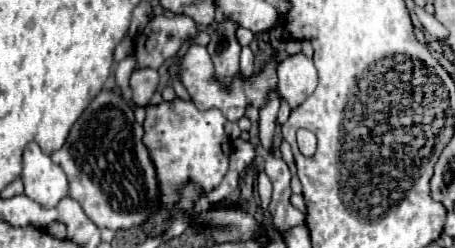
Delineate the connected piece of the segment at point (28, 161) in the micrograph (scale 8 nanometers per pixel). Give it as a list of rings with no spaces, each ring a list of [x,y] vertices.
[[[31,142],[23,152],[23,174],[21,174],[25,196],[41,204],[43,208],[53,208],[61,198],[67,196],[67,176],[41,148]]]

